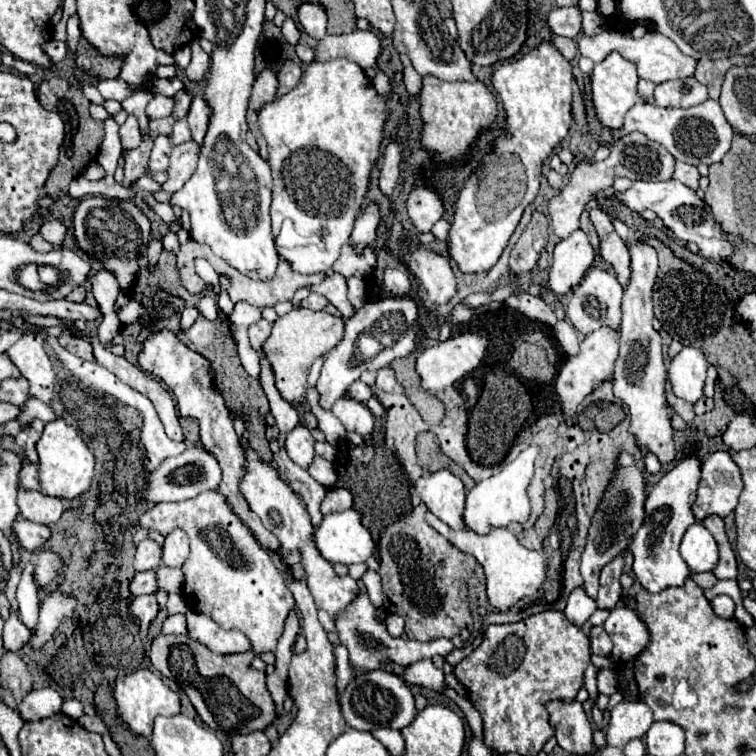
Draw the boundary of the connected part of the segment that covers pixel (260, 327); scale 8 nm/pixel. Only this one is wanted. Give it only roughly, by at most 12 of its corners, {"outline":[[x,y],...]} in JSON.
{"outline":[[266,320],[250,326],[250,346],[256,352],[262,350],[270,336]]}

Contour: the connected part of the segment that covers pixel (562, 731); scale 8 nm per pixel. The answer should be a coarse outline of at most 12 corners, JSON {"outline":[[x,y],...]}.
{"outline":[[578,700],[546,710],[560,748],[590,754],[590,722]]}

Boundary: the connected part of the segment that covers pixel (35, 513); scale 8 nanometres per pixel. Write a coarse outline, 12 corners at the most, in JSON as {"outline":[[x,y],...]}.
{"outline":[[18,486],[18,508],[26,520],[54,524],[62,500]]}

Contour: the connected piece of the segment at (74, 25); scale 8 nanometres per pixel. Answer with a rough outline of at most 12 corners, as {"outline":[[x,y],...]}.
{"outline":[[78,16],[68,20],[68,48],[72,54],[80,40]]}

